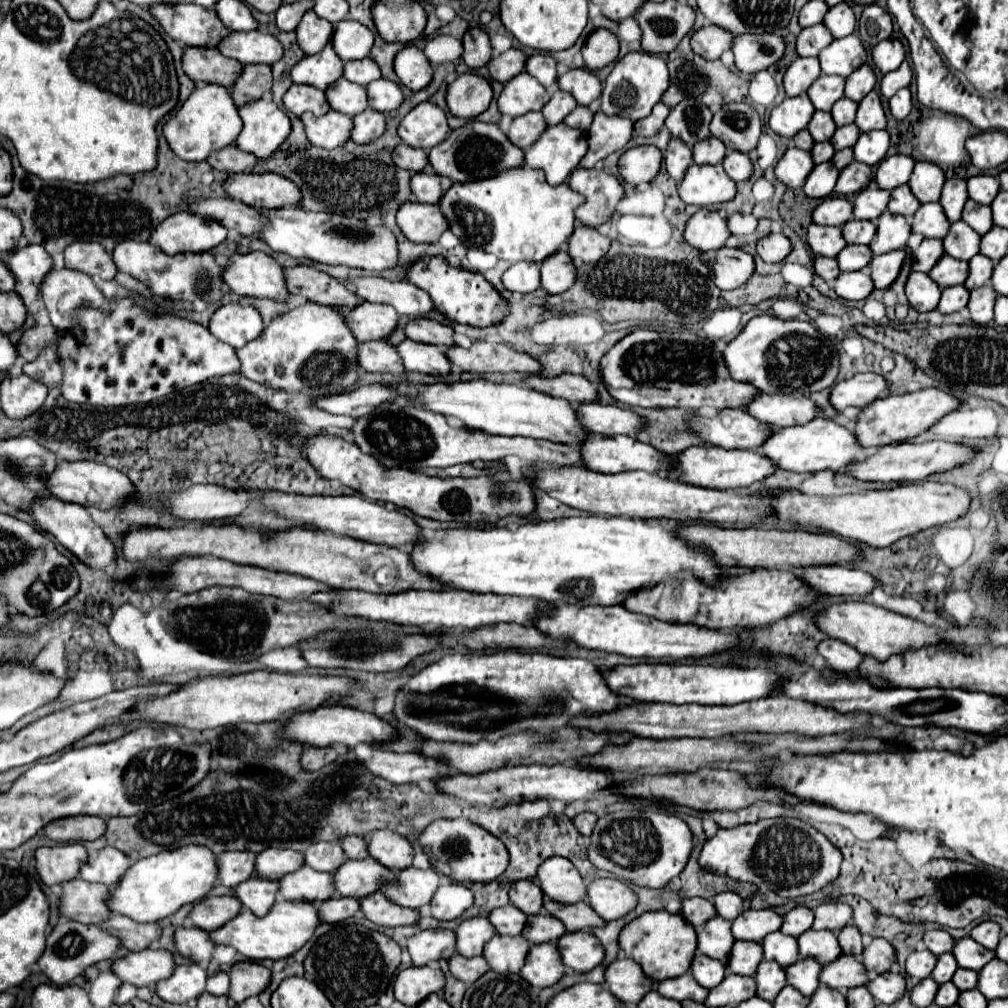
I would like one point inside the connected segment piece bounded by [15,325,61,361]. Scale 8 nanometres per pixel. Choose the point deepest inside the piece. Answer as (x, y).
(32, 340)

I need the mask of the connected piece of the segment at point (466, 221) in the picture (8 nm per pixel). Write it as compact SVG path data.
M513 167L495 177L453 183L441 197L439 209L449 223L449 231L459 237L465 247L483 249L497 259L517 263L541 263L553 255L573 233L575 207L583 203L583 195L575 193L569 185L549 185L543 171Z

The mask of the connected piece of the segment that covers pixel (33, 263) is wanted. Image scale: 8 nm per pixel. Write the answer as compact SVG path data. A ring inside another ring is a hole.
M27 245L23 249L11 249L1 257L5 267L15 275L15 291L29 307L37 301L39 283L51 269L51 257L41 245Z

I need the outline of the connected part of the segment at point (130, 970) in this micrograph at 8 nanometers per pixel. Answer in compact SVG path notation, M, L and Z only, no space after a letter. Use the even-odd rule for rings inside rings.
M143 949L115 959L111 971L123 981L135 987L153 987L157 981L167 979L173 973L173 955L163 949Z

